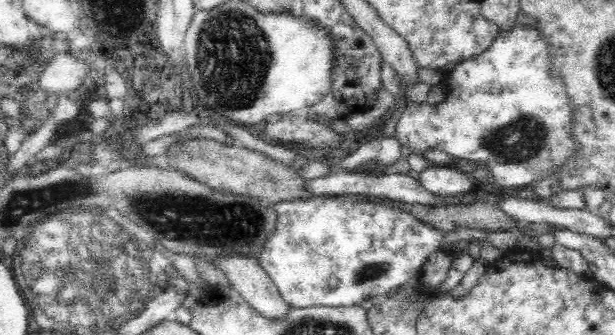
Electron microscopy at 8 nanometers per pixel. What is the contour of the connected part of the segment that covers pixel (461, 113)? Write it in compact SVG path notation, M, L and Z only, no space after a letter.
M517 21L510 31L500 30L484 53L455 63L454 68L445 73L440 87L445 99L436 106L427 102L418 107L405 103L393 135L400 146L408 147L411 153L420 155L427 149L439 149L455 159L484 166L492 174L495 189L520 191L560 168L572 151L576 151L576 142L568 133L572 119L568 94L564 94L560 78L548 75L548 40L534 26Z

